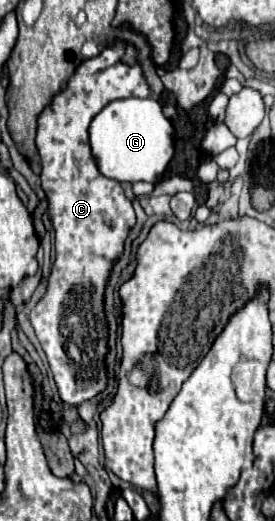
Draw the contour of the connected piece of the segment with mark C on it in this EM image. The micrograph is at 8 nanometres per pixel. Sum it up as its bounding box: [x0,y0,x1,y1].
[30,44,150,408]

